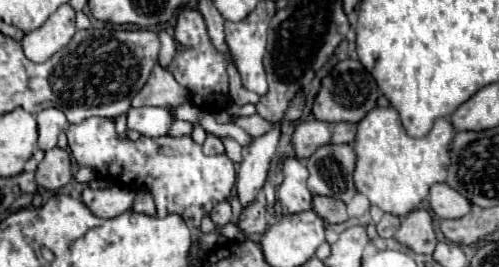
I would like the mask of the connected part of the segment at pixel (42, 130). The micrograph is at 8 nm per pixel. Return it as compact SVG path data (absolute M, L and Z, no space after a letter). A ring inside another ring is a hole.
M49 107L37 113L37 145L41 151L49 151L51 147L57 145L57 137L59 133L67 127L67 119L63 115L63 111Z

